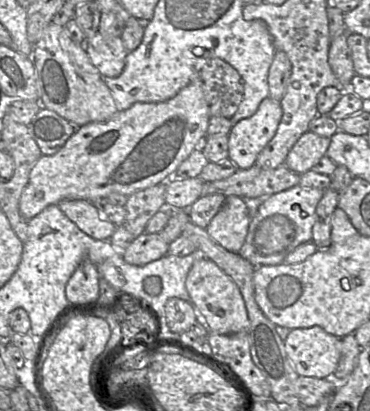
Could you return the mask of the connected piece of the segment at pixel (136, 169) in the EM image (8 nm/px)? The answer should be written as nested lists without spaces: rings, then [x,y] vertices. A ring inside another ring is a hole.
[[[199,76],[194,78],[190,84],[181,89],[173,98],[159,103],[134,103],[130,108],[124,111],[118,111],[110,119],[105,122],[92,122],[84,126],[77,127],[75,133],[67,140],[65,145],[54,155],[46,156],[42,155],[37,163],[32,168],[29,174],[29,181],[24,188],[19,202],[19,210],[21,215],[30,220],[39,213],[41,213],[46,207],[53,204],[58,204],[62,200],[96,200],[107,197],[113,193],[119,193],[126,196],[130,196],[137,191],[149,188],[156,184],[166,182],[168,179],[172,179],[175,171],[179,165],[189,157],[189,155],[198,148],[206,138],[206,132],[209,125],[211,116],[209,108],[204,98],[202,82]]]

